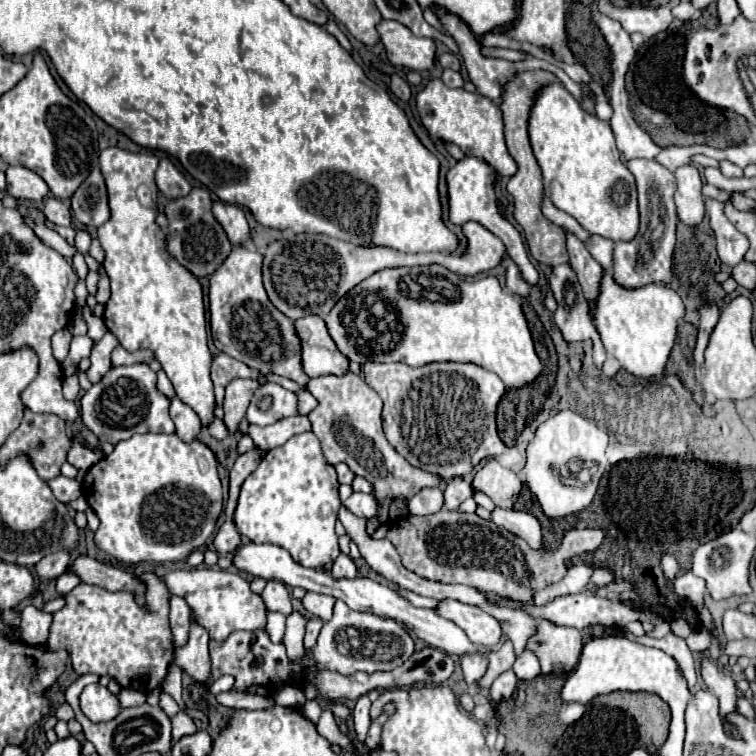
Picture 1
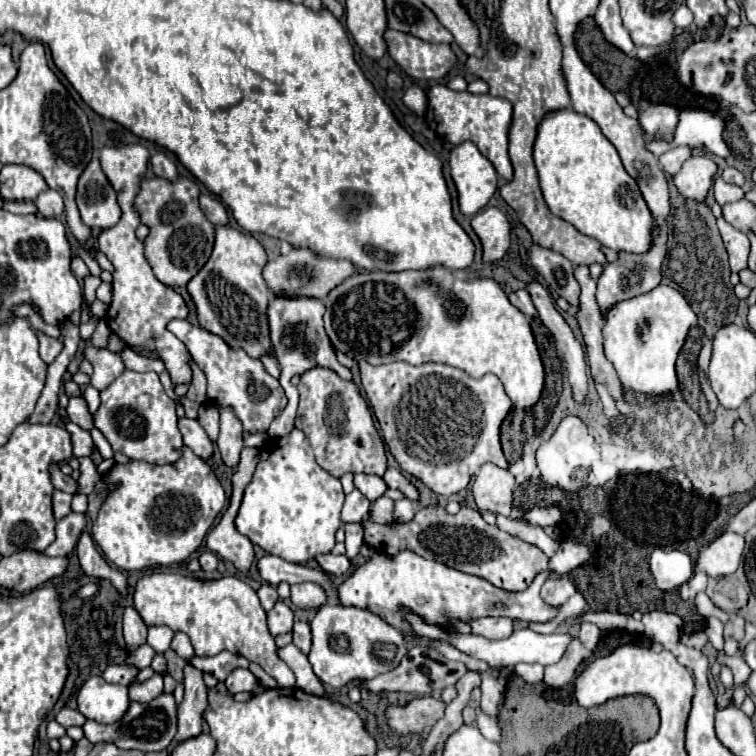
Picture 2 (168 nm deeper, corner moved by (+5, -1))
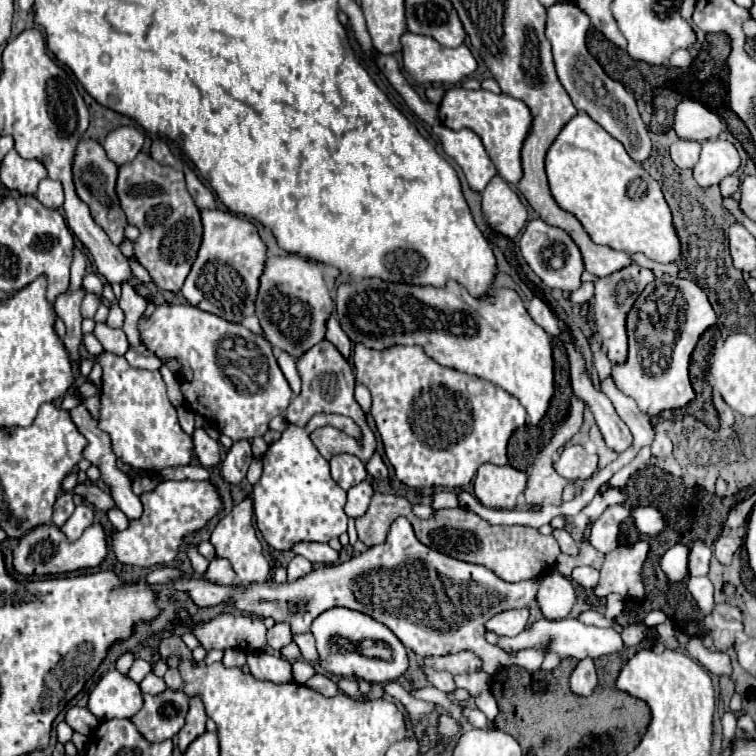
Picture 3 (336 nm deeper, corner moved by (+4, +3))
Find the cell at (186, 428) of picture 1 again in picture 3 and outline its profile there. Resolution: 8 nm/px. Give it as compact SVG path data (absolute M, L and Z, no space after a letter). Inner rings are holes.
M195 428L193 430L193 442L195 442L195 452L201 462L201 466L215 466L221 460L221 446L217 440L213 440L205 428Z

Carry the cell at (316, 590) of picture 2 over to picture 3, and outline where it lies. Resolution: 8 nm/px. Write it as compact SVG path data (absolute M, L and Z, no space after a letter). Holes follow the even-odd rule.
M295 556L295 558L289 562L289 566L287 566L289 582L299 580L301 576L307 576L309 572L313 572L313 564L311 564L307 558L303 558L303 556Z

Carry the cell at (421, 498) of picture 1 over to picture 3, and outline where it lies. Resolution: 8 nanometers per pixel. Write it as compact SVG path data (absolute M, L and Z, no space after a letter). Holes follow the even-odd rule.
M375 454L369 462L367 462L367 472L373 476L373 478L387 478L389 476L389 470L387 470L387 466L385 466L385 462L383 462L383 458L379 456L379 454Z

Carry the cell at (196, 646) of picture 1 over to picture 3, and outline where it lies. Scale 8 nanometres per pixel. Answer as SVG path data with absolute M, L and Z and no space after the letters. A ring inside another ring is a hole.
M191 696L189 698L189 712L187 712L187 718L185 718L185 726L181 728L181 732L177 734L179 742L179 750L185 752L185 748L206 731L207 714L205 712L205 706L201 702L199 696Z

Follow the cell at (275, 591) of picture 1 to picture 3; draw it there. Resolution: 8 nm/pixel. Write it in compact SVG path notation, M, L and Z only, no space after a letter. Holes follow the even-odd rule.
M277 622L269 632L267 632L267 644L275 650L279 650L281 646L291 642L291 632L289 632L289 624L281 624Z

